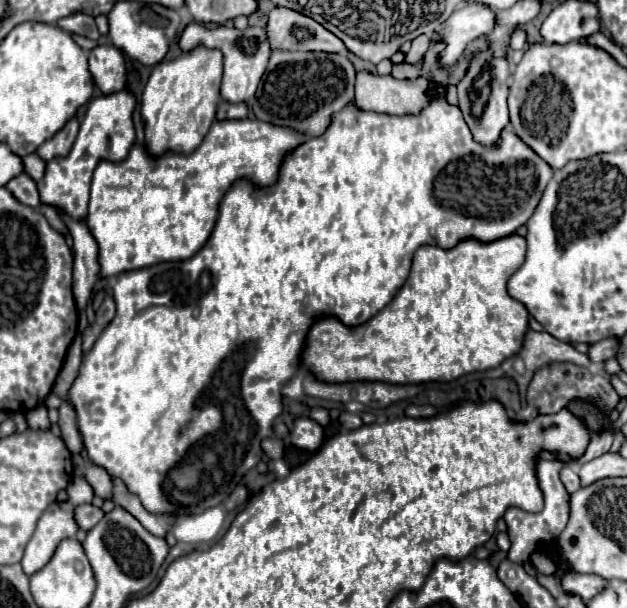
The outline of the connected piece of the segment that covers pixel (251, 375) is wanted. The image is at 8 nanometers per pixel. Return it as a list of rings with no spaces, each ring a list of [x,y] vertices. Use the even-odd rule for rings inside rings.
[[[430,81],[428,91],[430,103],[416,115],[382,115],[372,111],[362,111],[354,103],[348,103],[342,111],[334,113],[328,129],[320,137],[310,137],[300,143],[296,149],[288,151],[278,179],[274,185],[262,187],[248,179],[238,179],[220,203],[220,213],[216,229],[204,243],[204,247],[190,259],[158,263],[146,269],[126,271],[114,281],[114,301],[116,317],[100,333],[92,351],[82,357],[80,373],[68,393],[68,401],[78,413],[78,429],[84,437],[86,451],[94,465],[106,467],[112,477],[120,477],[132,493],[136,493],[142,505],[150,513],[176,513],[180,519],[186,515],[204,513],[210,507],[220,505],[232,489],[232,483],[238,485],[242,475],[246,475],[260,461],[262,449],[260,441],[272,435],[272,421],[282,413],[280,387],[296,373],[300,367],[300,351],[304,347],[306,331],[312,321],[320,315],[340,317],[346,325],[360,325],[368,317],[376,315],[404,285],[412,255],[424,245],[434,245],[440,249],[454,249],[466,239],[476,239],[480,243],[492,243],[514,235],[536,211],[540,197],[554,175],[554,169],[534,153],[514,131],[508,127],[502,129],[500,139],[492,147],[484,147],[474,141],[470,127],[466,125],[458,105],[450,105],[446,99],[444,85]]]

